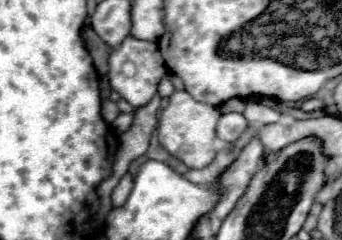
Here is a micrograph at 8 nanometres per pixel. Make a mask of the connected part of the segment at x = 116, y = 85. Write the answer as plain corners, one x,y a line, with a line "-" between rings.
124,38
124,42
116,48
110,48
108,54
108,80
110,86
132,106
144,106
158,90
158,82
166,74
166,66
162,54
154,42
140,42
138,38

